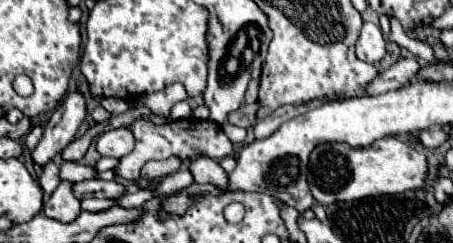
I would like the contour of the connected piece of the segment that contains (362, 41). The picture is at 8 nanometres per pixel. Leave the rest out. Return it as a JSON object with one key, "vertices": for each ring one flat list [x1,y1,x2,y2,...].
{"vertices":[[364,22,360,38,356,42,356,56,364,62,376,64,384,58,384,54,386,54,386,42,384,42,380,26,372,22]]}

